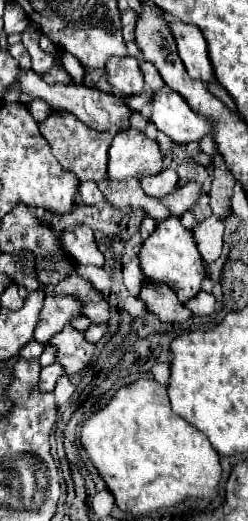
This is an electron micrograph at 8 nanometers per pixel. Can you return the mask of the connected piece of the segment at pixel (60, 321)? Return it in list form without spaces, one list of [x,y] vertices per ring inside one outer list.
[[[46,294],[46,300],[40,312],[40,322],[34,330],[34,340],[46,346],[50,338],[54,338],[58,330],[62,330],[62,326],[72,324],[72,320],[80,316],[84,314],[82,314],[82,302],[78,302],[78,298],[70,294],[60,294],[60,296]]]

